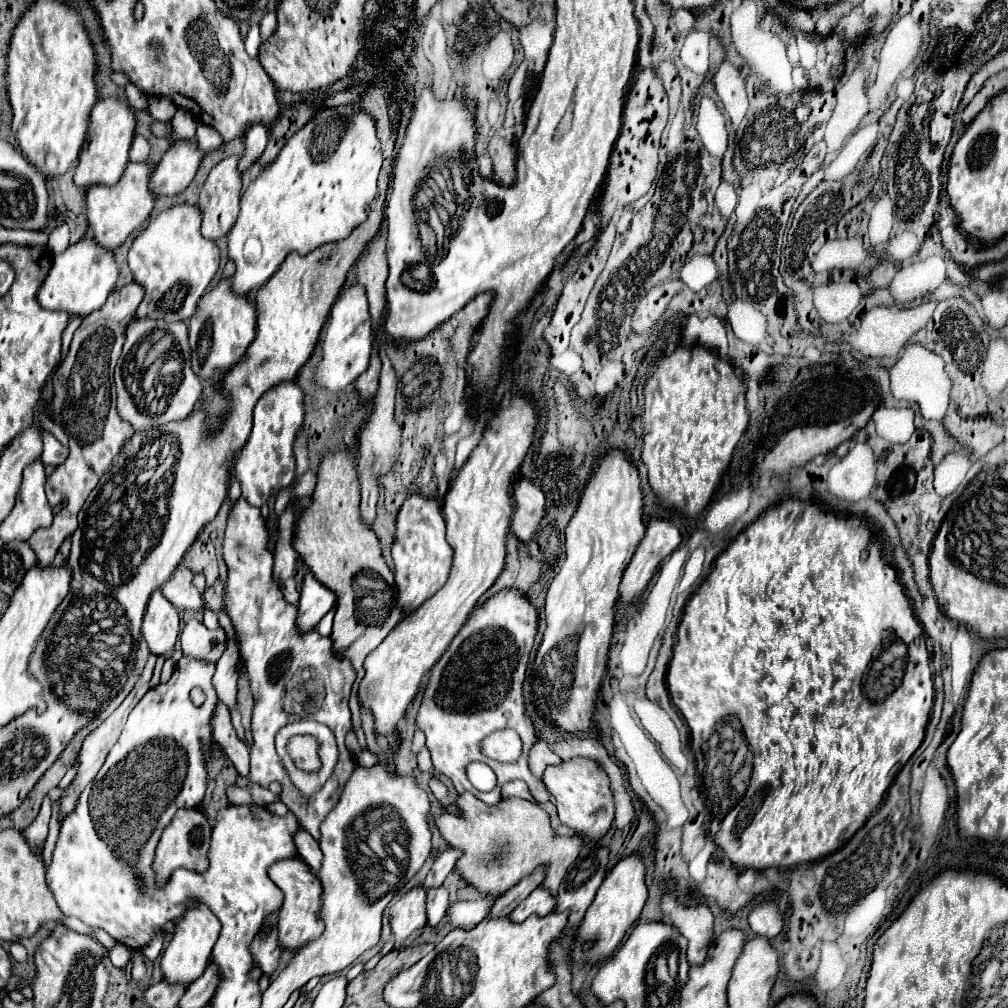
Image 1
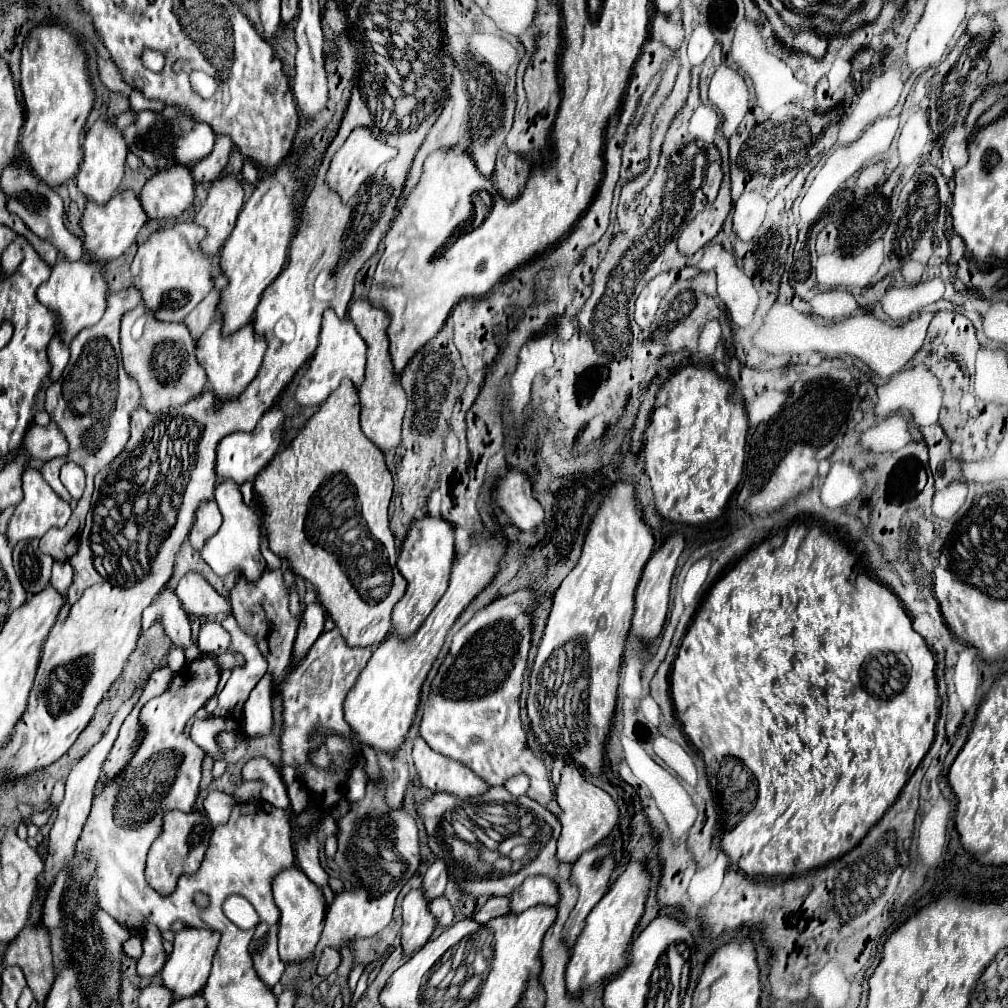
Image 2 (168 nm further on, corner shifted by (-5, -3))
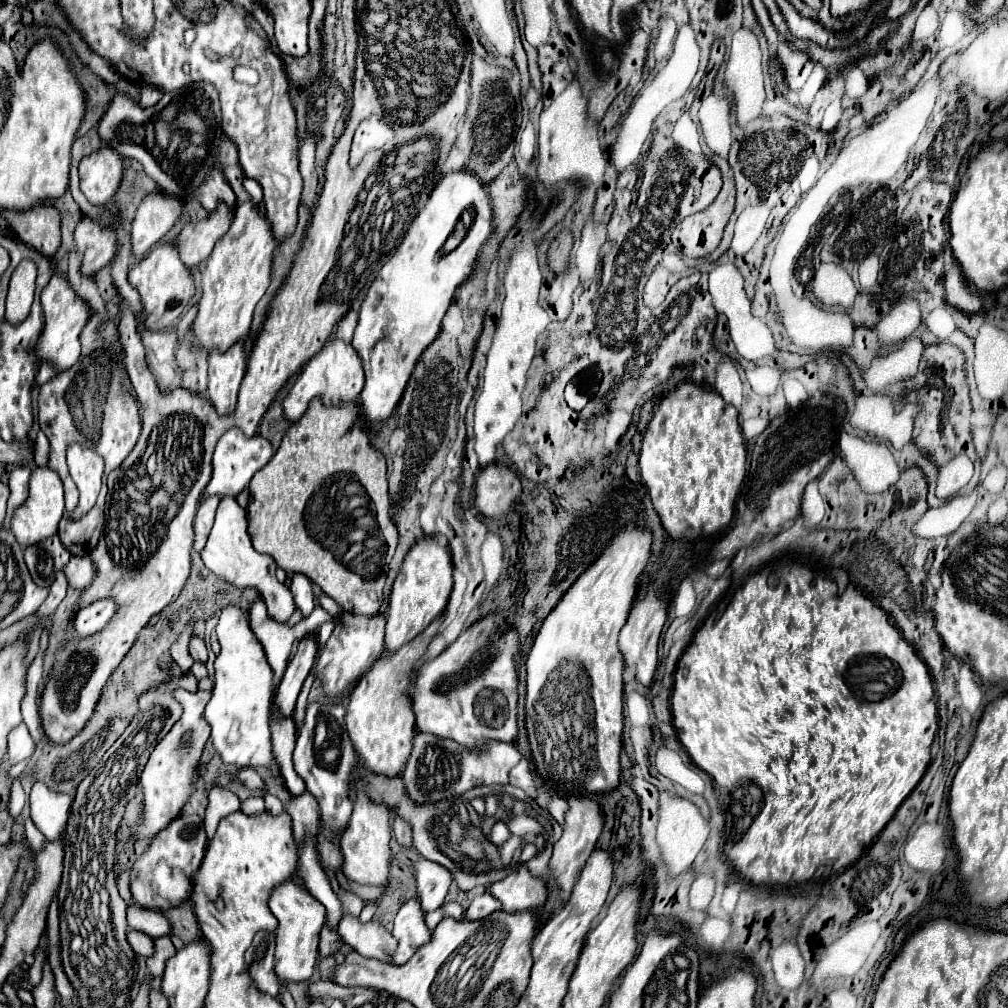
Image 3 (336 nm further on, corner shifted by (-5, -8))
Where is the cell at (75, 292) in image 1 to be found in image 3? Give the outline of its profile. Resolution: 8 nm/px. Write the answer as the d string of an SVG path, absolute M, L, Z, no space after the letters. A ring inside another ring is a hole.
M55 273L47 287L41 291L41 305L43 305L43 317L45 317L45 329L37 343L37 355L41 361L51 361L55 369L65 371L79 359L79 335L89 321L89 307L81 303L81 297L71 289L65 275Z

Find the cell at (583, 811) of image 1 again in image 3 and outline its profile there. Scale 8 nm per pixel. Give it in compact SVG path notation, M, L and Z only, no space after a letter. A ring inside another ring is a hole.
M567 797L567 803L569 803L569 809L567 809L567 815L565 815L565 825L563 825L563 835L561 839L555 843L553 847L553 857L549 861L549 867L553 871L553 877L549 881L549 899L545 903L545 907L541 909L541 923L545 923L553 911L561 909L565 905L565 901L569 899L571 895L571 889L573 889L573 883L577 879L577 873L581 871L581 867L585 865L587 857L591 855L591 851L595 849L595 843L603 831L603 825L605 825L605 819L603 819L603 809L597 801L593 801L591 797Z

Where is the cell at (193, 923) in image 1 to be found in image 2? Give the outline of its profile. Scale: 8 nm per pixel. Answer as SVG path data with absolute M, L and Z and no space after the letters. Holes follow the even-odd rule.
M183 928L181 932L175 934L173 952L169 954L169 958L161 970L163 984L173 992L175 1000L199 994L203 990L203 986L211 974L211 960L215 956L219 938L221 938L219 932L201 930L201 928Z

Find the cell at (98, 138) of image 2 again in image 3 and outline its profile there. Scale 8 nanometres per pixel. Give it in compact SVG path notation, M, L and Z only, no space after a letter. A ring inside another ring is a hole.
M109 145L87 155L79 163L79 187L81 193L93 205L107 205L115 195L123 177L123 157Z

